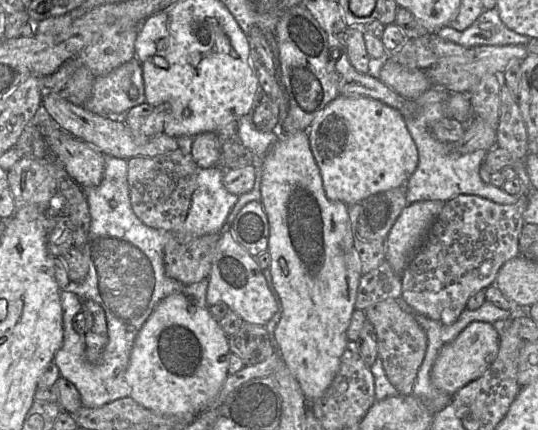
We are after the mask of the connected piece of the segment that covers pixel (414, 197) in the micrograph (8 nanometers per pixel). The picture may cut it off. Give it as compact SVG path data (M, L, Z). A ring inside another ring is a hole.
M430 88L415 99L418 114L414 118L404 118L407 129L417 147L418 165L407 181L406 202L412 204L425 200L447 202L459 195L475 195L501 205L513 205L519 195L510 195L502 188L485 184L480 178L480 166L488 151L476 150L468 154L458 154L449 150L449 145L437 140L432 134L432 126L447 116L446 88Z

